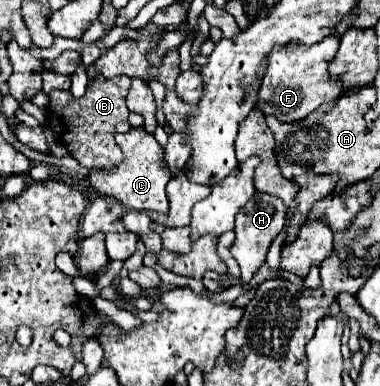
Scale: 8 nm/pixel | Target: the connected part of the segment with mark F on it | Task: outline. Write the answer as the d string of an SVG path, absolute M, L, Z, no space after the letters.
M334 36L324 38L322 42L306 48L306 46L290 46L290 48L274 48L274 52L268 54L268 64L266 64L266 74L262 78L262 86L260 86L260 100L256 102L256 108L262 110L266 116L272 114L282 122L298 122L304 120L308 114L312 114L314 110L318 110L322 104L332 104L340 98L342 90L338 88L338 84L334 84L334 80L330 80L330 76L326 76L328 72L328 62L334 58L334 54L338 52L338 44L340 40L334 40Z

